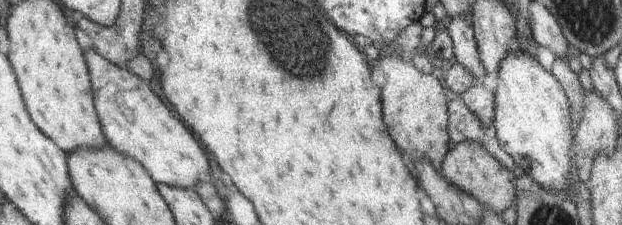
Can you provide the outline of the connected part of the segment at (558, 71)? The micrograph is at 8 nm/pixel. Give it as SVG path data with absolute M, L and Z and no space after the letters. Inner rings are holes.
M550 58L547 61L550 73L561 83L562 89L568 95L569 105L572 107L573 127L576 129L584 109L584 91L580 85L578 75L570 69L568 59Z

